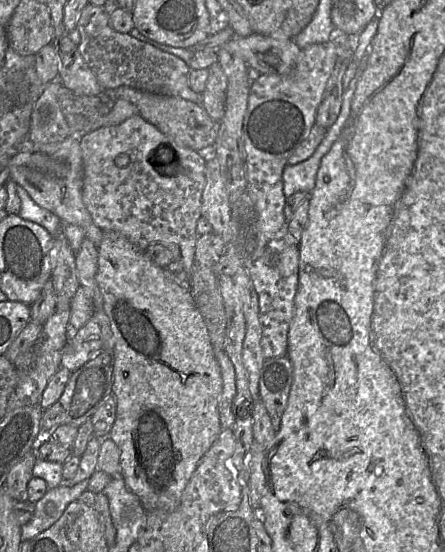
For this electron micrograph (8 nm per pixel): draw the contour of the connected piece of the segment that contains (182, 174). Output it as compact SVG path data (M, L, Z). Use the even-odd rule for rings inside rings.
M140 114L134 115L121 124L115 126L106 126L80 136L80 147L83 159L83 187L82 200L89 211L94 223L106 233L118 233L127 238L135 247L145 251L152 244L162 244L167 247L173 257L173 261L180 261L188 276L195 263L195 245L198 238L196 233L197 221L201 217L201 198L205 187L205 167L206 162L197 151L178 144L169 136L163 134L156 126L146 121ZM127 154L129 164L126 167L119 168L115 164L117 156Z

